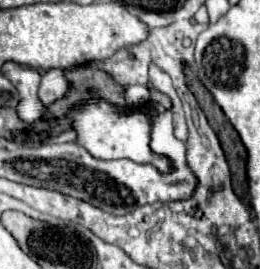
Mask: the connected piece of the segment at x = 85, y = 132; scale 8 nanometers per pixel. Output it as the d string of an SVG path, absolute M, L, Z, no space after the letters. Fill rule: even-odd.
M94 98L94 100L86 102L84 106L72 110L70 116L74 122L74 130L78 132L78 144L82 144L92 156L98 156L102 160L128 158L128 160L138 162L138 164L150 162L162 172L170 170L170 162L166 158L154 156L150 152L150 146L148 146L148 142L150 142L150 116L148 116L146 108L120 114L112 104Z

